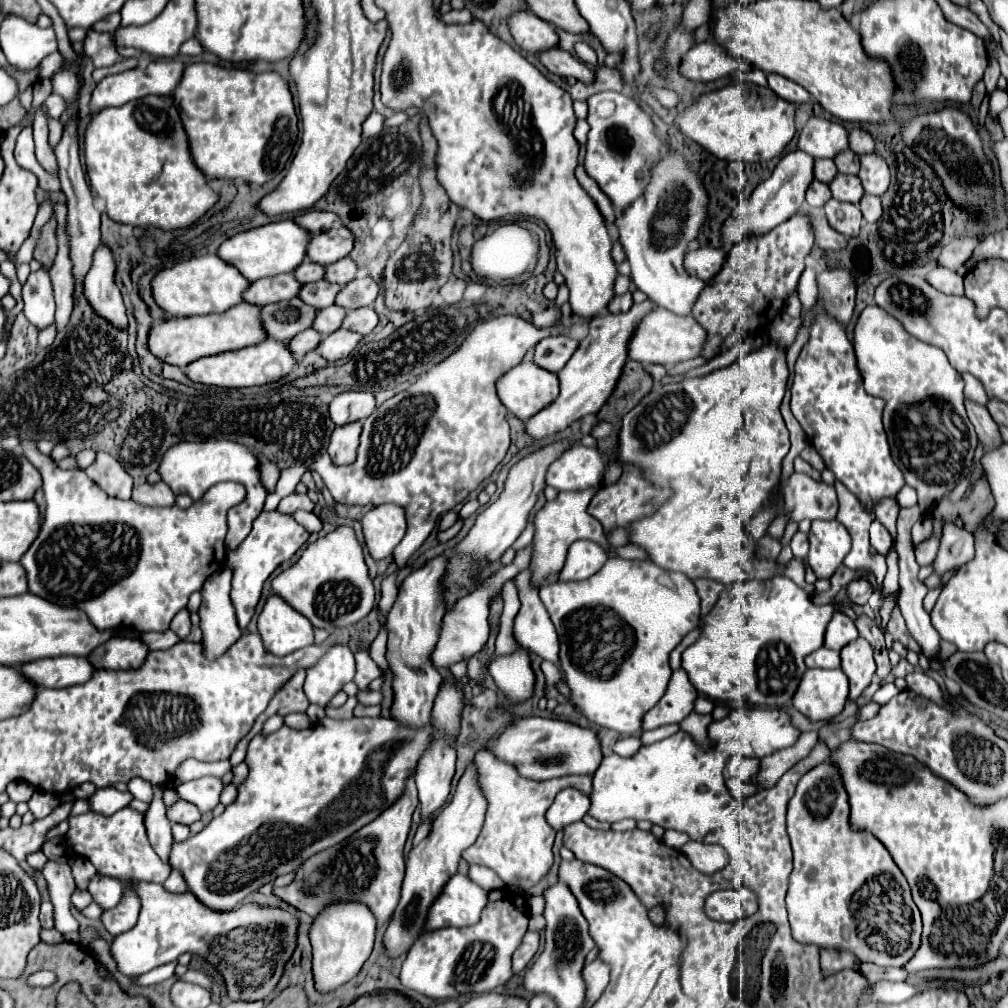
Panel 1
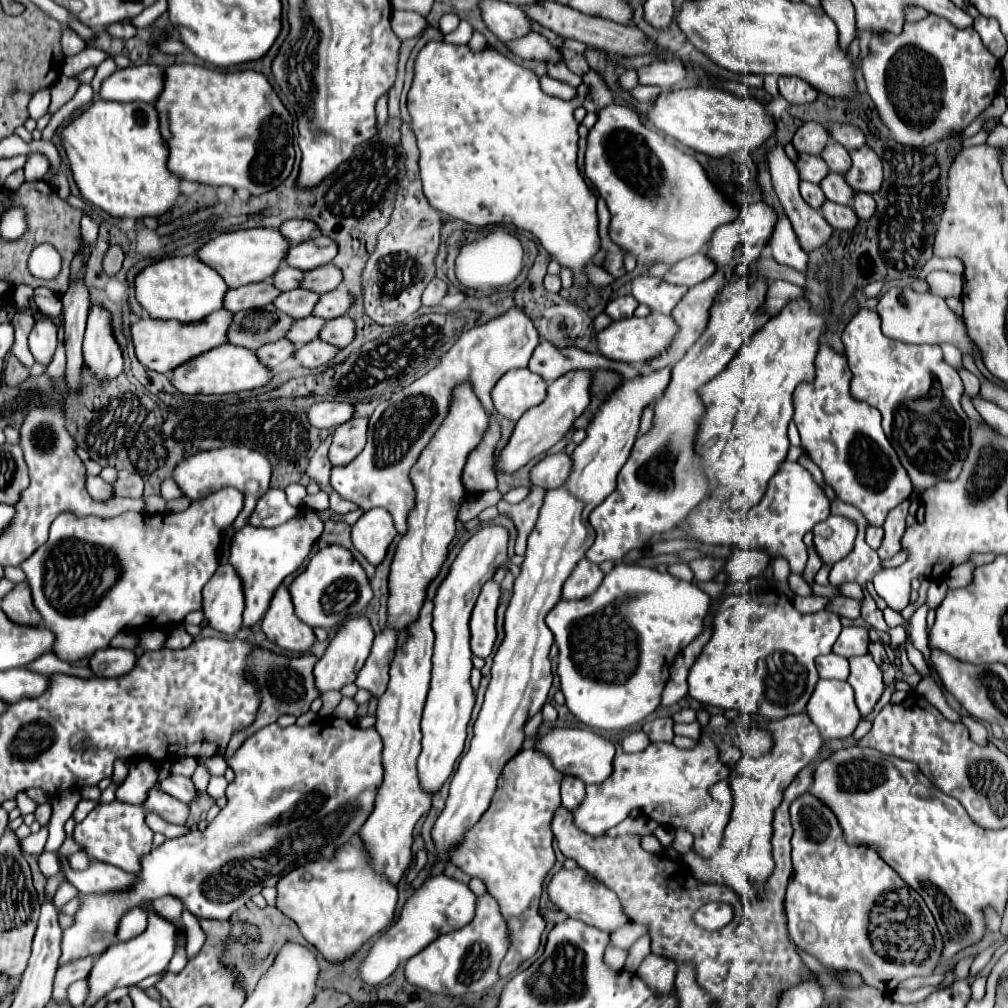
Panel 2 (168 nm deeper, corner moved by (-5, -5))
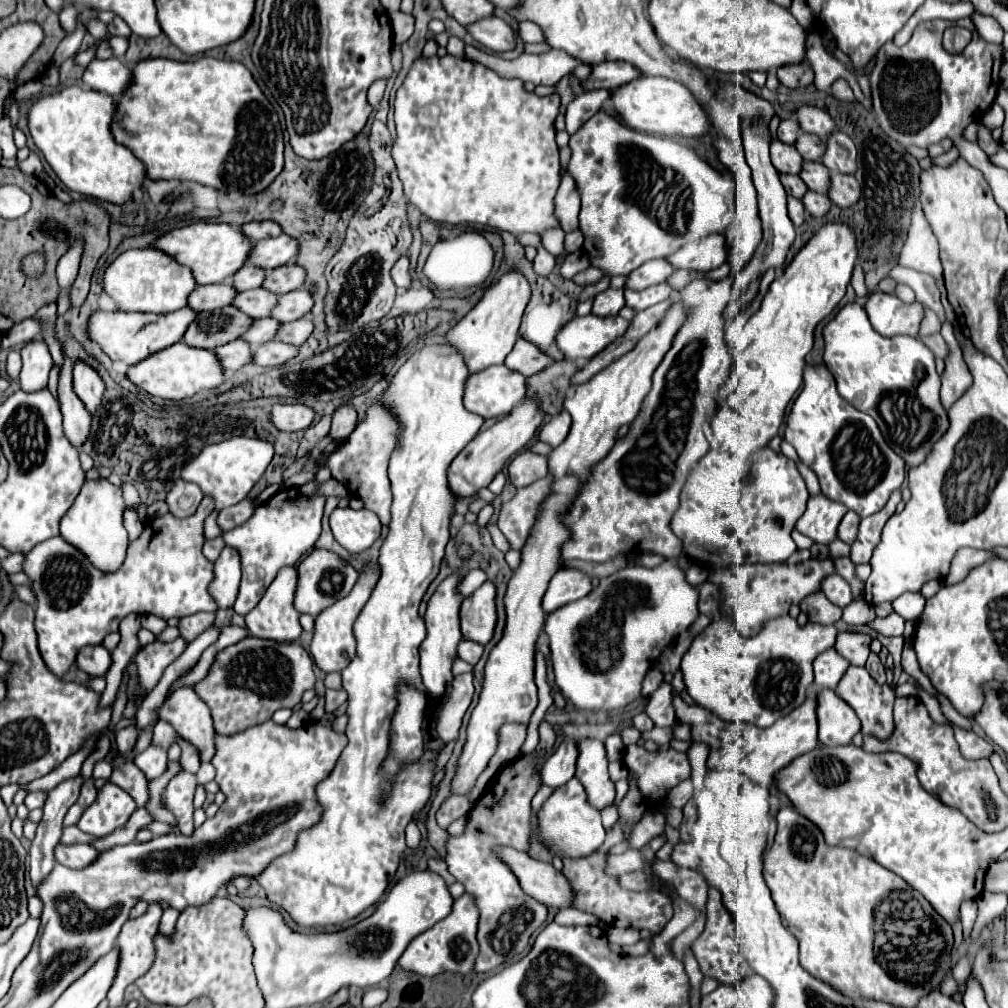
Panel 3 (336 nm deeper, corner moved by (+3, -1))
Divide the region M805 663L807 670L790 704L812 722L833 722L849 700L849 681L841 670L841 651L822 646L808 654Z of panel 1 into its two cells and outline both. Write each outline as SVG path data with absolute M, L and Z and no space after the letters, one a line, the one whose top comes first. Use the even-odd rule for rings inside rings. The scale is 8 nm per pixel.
M825 646L808 654L805 659L806 667L823 669L841 669L841 651L830 650Z
M841 669L805 670L791 705L812 722L833 722L849 700L849 681Z

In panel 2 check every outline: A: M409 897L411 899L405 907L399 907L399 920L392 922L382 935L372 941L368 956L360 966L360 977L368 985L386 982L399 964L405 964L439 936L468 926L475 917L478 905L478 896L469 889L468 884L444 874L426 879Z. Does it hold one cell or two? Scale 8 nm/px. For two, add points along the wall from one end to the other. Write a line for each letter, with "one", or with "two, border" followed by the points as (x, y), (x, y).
A: one

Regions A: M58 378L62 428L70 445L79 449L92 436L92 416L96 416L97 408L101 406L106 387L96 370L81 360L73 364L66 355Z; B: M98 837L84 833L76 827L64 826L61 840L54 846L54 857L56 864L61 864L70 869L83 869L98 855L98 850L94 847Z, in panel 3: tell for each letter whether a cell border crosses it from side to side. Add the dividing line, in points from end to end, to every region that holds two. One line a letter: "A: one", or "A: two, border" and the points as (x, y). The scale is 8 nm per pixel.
A: two, border (74, 364), (72, 367), (72, 390), (91, 416)
B: two, border (59, 843), (76, 843), (93, 844)

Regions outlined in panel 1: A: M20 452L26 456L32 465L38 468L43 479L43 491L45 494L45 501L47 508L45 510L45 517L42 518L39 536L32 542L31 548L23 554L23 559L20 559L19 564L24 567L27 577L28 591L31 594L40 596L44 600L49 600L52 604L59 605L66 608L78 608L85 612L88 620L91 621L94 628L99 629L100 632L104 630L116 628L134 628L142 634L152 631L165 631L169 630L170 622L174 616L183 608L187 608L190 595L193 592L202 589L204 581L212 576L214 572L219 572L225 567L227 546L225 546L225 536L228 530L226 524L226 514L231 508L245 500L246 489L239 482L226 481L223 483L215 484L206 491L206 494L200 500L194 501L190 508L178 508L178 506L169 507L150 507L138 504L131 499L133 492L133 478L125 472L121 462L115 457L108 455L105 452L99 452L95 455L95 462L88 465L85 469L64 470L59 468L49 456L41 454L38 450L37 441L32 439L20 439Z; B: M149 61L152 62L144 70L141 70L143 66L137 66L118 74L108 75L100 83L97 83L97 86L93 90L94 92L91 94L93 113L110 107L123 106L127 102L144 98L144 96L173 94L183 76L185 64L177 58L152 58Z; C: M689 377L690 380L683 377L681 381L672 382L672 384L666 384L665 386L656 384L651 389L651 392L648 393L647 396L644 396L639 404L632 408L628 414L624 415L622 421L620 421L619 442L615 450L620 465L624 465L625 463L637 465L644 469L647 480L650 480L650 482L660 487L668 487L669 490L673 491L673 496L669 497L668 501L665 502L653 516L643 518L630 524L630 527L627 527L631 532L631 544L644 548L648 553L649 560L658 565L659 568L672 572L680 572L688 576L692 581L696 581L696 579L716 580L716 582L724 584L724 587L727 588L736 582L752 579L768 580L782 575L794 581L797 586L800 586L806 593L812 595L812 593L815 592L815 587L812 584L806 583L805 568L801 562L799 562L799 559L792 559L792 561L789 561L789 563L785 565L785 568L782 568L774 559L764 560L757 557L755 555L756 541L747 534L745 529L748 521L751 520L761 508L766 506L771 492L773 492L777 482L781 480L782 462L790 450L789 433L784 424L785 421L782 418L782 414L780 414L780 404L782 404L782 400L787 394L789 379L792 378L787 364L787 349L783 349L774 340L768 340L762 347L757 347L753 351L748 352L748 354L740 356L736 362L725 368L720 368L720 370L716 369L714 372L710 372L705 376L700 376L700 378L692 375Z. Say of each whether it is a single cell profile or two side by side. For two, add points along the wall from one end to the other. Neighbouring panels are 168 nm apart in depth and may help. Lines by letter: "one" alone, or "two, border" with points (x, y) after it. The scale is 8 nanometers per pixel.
A: two, border (84, 469), (83, 471), (105, 493), (119, 499), (130, 499)
B: one
C: one

